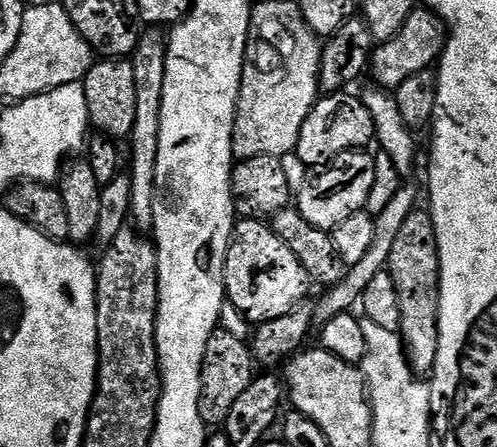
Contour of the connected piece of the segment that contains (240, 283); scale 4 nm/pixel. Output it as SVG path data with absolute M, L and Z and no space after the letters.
M241 218L233 227L225 261L225 293L230 307L234 306L247 321L260 324L283 316L292 306L306 301L311 279L303 264L273 230L272 225L256 218Z

